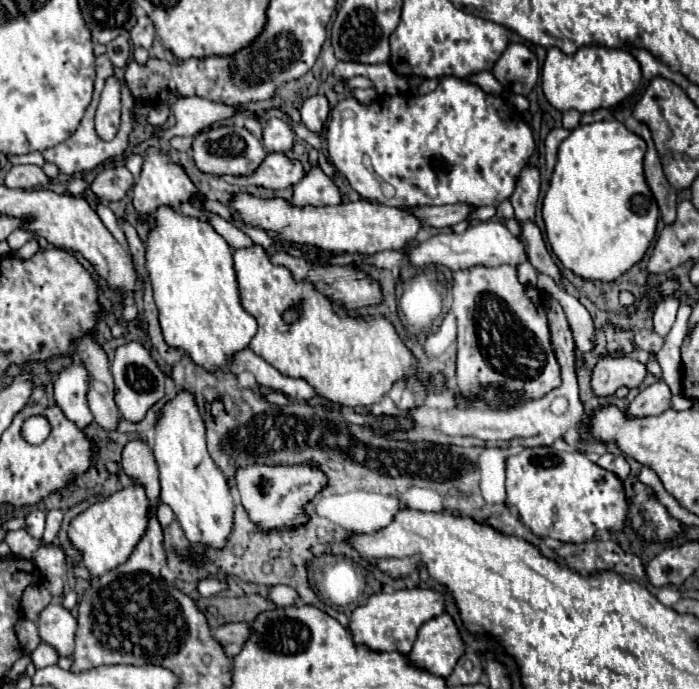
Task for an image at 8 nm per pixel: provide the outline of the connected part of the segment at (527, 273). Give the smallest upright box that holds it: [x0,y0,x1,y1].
[518,262,536,286]

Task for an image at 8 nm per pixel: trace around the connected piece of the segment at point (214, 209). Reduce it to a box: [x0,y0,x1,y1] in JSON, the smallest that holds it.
[202,198,236,224]

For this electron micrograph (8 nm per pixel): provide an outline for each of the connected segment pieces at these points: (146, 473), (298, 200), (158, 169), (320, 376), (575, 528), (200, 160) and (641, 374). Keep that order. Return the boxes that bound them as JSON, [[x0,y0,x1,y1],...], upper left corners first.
[[122,440,158,506],[292,150,342,206],[132,148,200,220],[234,246,414,406],[506,448,628,542],[192,124,266,176],[590,358,646,398]]

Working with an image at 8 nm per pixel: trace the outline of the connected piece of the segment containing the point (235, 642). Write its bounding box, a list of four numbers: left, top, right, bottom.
[214,622,254,656]

